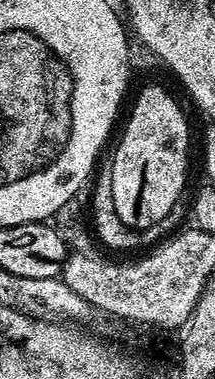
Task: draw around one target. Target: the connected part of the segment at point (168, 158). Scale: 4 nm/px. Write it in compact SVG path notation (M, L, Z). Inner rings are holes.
M158 85L144 86L130 109L122 138L114 149L114 162L108 165L116 215L120 215L128 227L139 231L160 224L182 197L189 157L190 125L186 122L185 111L168 90Z

